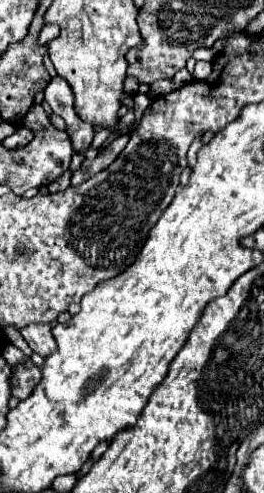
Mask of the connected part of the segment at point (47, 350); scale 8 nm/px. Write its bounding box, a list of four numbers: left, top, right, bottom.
[21,324,57,358]

